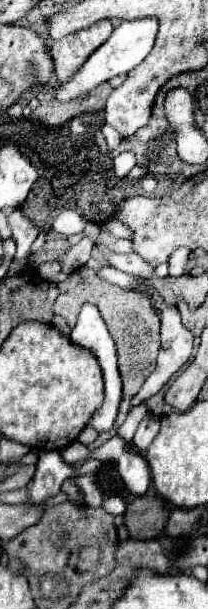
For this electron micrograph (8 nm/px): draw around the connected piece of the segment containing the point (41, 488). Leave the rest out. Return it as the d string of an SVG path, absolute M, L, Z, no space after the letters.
M44 450L38 454L36 474L28 482L28 492L30 492L28 504L38 506L48 496L58 494L60 486L66 478L75 477L79 474L91 474L92 472L94 472L94 460L89 460L81 468L74 469L72 466L68 466L66 462L62 462L62 458L56 450L52 450L52 452Z

